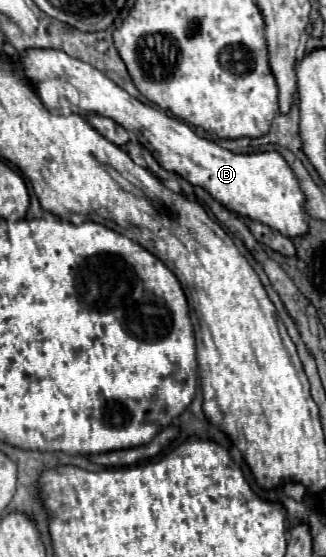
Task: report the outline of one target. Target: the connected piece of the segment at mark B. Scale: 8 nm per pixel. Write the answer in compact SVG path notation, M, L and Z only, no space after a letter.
M26 50L16 58L26 72L26 78L38 90L44 106L52 114L82 114L106 116L134 134L144 148L148 148L156 162L170 172L180 174L194 186L202 186L216 202L230 212L258 220L286 236L304 236L308 232L304 194L288 162L278 152L262 154L234 154L212 140L196 136L190 126L170 118L166 112L142 104L126 90L116 86L106 74L94 66L68 56L62 50Z

